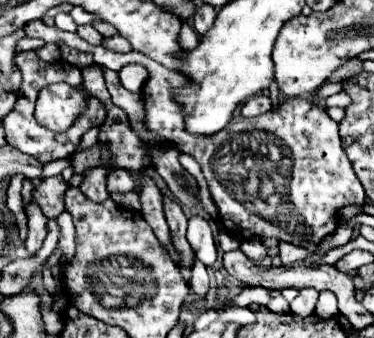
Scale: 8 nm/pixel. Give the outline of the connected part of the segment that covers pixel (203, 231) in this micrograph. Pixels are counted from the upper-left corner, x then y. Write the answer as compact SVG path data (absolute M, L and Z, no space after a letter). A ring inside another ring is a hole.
M202 216L190 218L190 222L188 222L188 242L194 248L196 258L202 264L212 266L216 262L216 244L214 244L212 228Z

